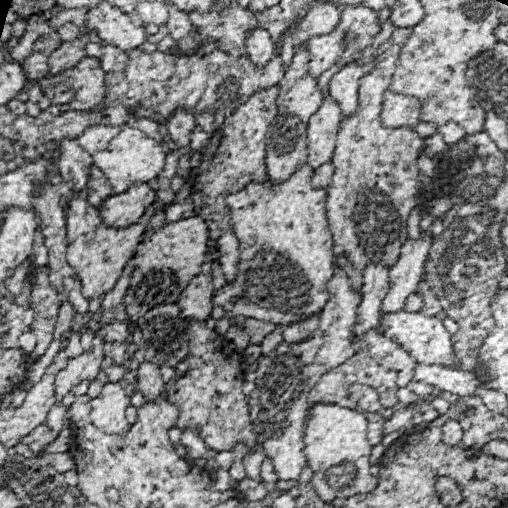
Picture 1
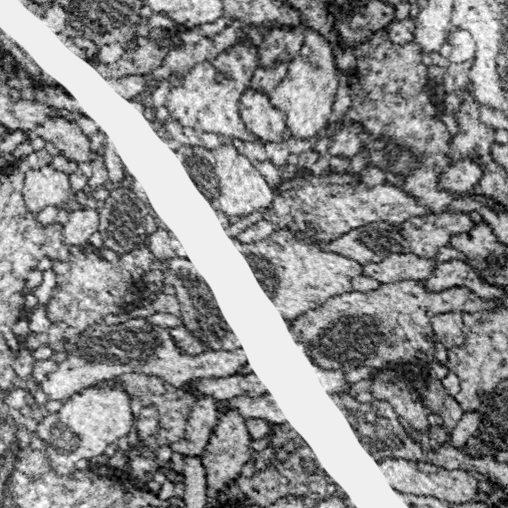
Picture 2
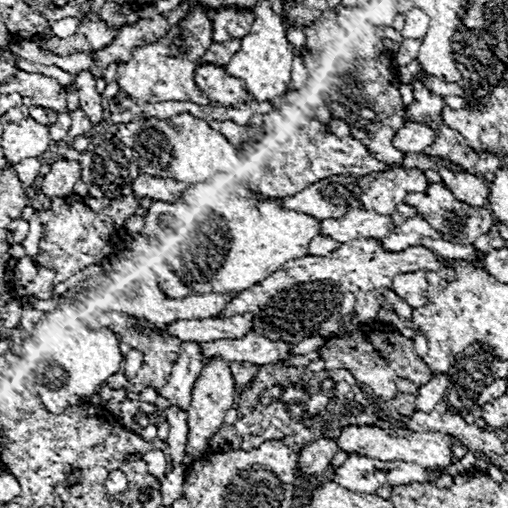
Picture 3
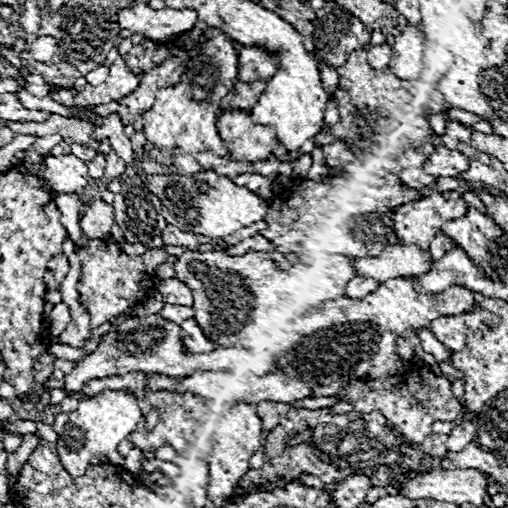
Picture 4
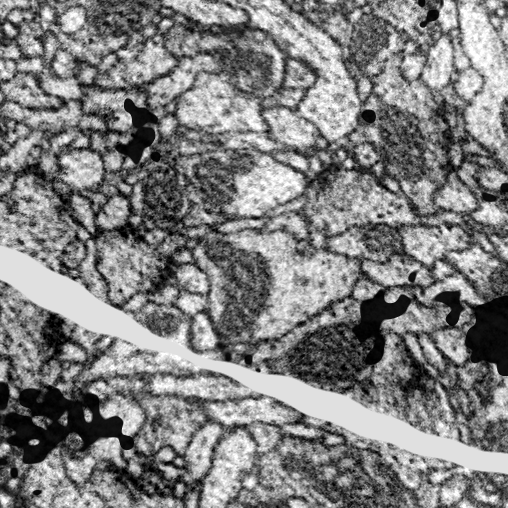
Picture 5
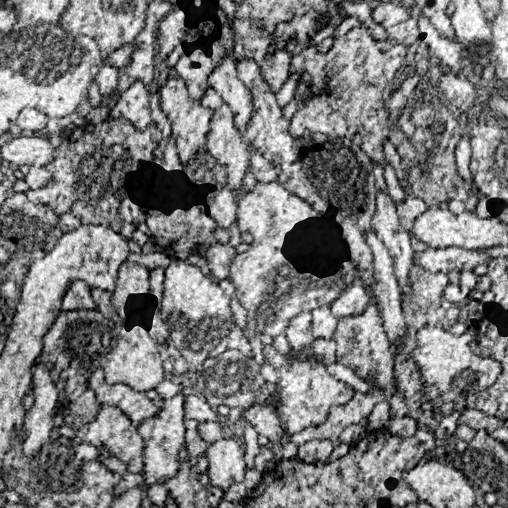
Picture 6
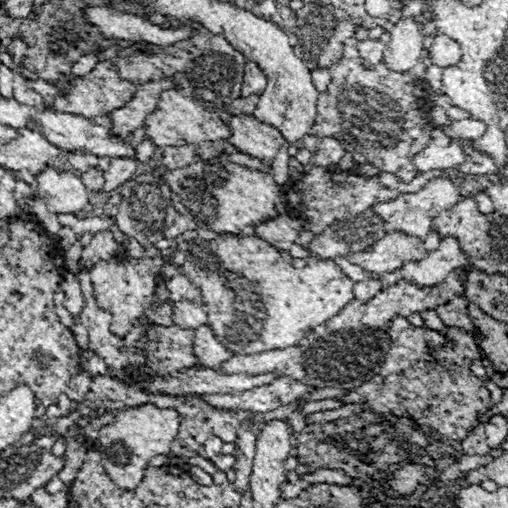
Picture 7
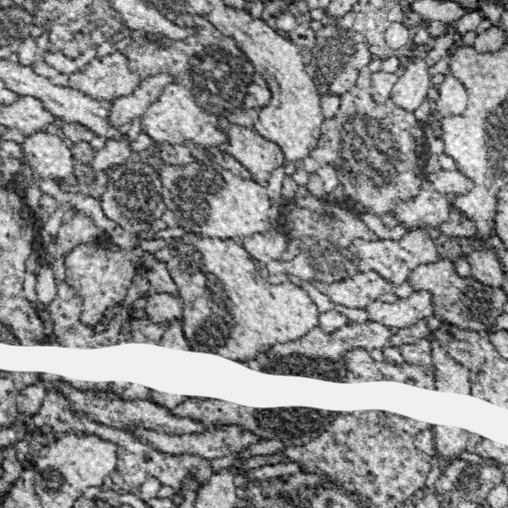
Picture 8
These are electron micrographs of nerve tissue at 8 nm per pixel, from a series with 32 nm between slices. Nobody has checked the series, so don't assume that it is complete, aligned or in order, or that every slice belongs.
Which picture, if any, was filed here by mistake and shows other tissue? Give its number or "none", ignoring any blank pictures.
none

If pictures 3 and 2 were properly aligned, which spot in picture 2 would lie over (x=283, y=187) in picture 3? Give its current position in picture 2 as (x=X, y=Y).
(x=316, y=235)

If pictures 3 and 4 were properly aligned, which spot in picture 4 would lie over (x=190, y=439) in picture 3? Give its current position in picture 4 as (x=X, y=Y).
(x=212, y=483)

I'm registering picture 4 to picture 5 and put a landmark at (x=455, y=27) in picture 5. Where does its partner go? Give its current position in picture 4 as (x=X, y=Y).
(x=420, y=21)

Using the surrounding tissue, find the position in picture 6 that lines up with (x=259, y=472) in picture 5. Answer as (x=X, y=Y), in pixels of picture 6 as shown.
(x=444, y=201)

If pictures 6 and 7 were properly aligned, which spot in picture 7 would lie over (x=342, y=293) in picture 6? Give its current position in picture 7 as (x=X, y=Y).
(x=221, y=338)

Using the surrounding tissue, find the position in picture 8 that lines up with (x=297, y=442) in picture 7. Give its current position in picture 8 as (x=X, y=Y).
(x=244, y=495)

